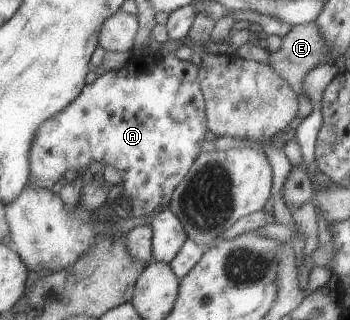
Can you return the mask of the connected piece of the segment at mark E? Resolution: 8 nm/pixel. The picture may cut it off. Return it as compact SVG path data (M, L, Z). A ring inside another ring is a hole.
M315 20L292 26L279 42L280 48L269 52L268 66L300 96L305 75L319 65L332 64L328 46L322 42Z

